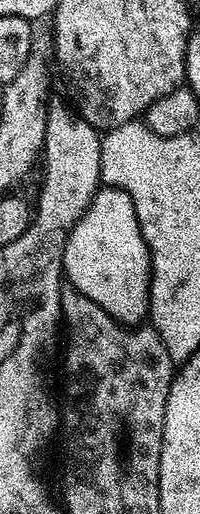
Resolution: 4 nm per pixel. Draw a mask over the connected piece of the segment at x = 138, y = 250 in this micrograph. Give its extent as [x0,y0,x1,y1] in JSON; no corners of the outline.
[61,187,149,326]

